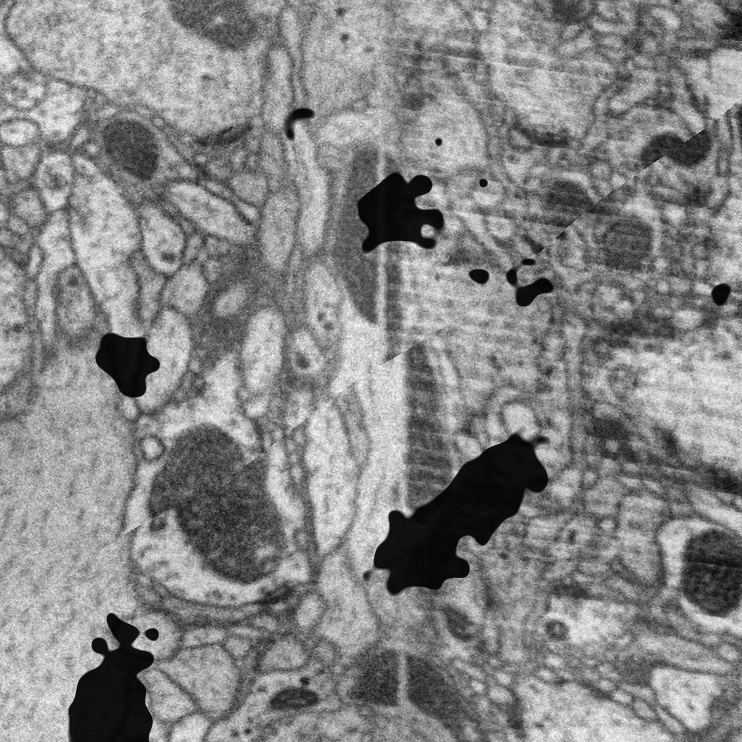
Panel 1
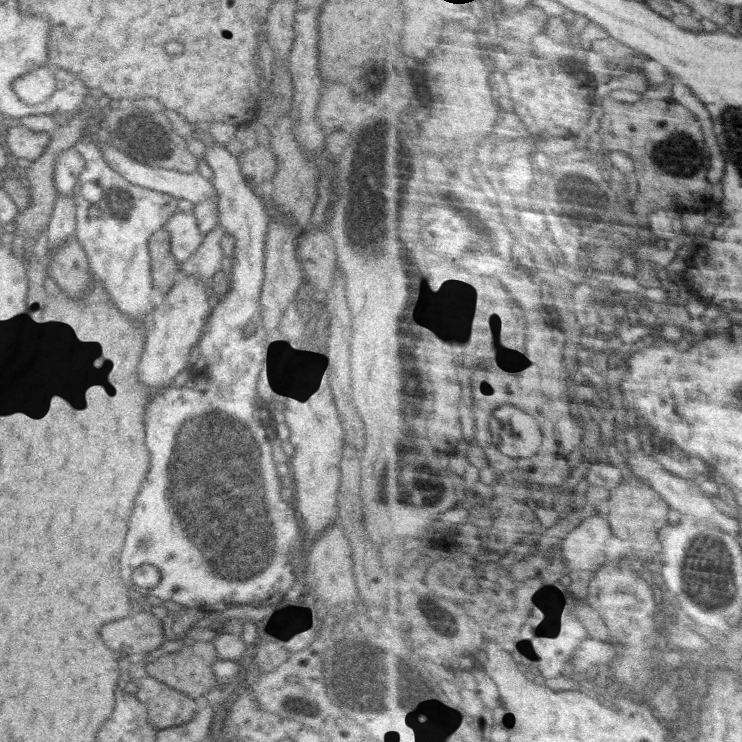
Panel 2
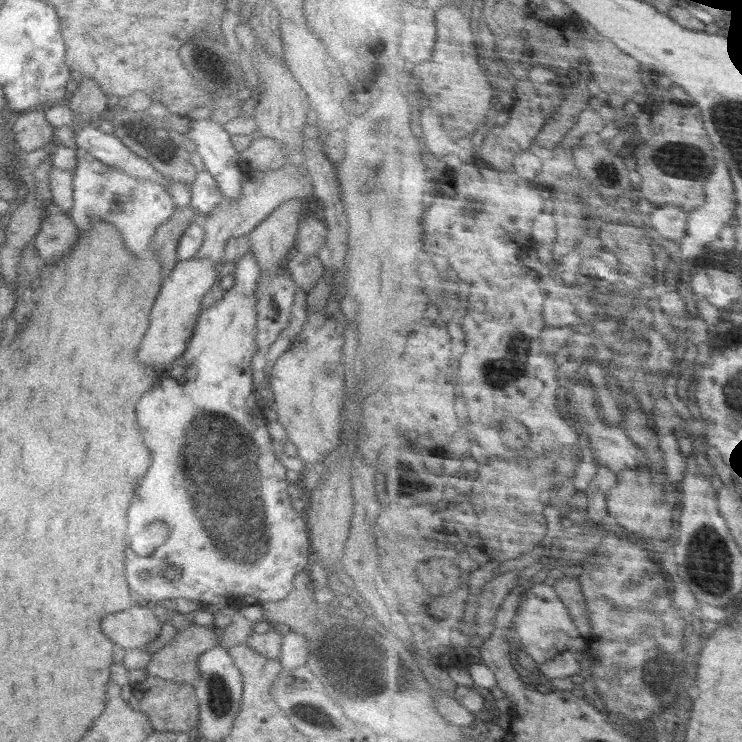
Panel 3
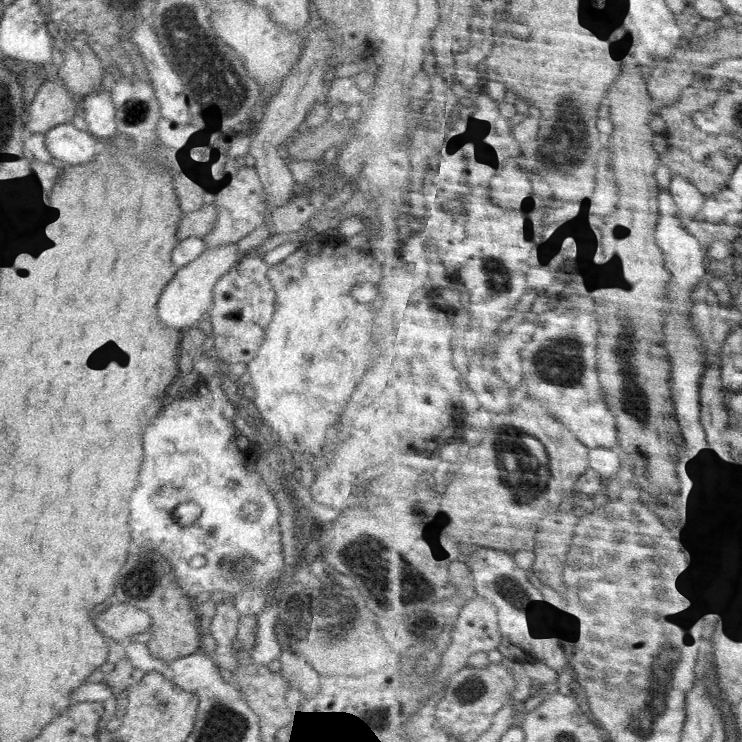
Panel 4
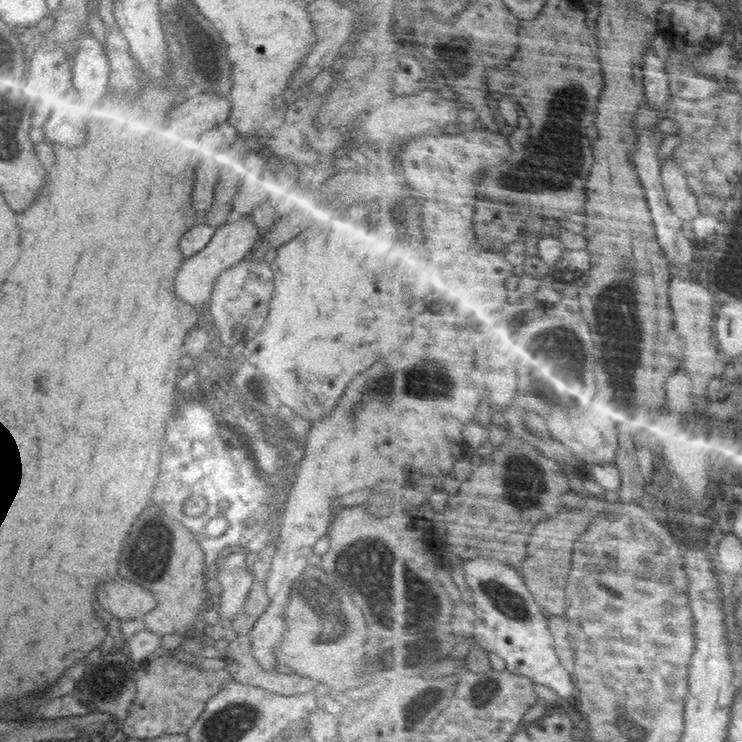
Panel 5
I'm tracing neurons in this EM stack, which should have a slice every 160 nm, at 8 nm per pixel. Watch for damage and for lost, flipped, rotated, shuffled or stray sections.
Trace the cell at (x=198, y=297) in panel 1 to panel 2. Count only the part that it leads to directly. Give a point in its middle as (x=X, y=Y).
(x=205, y=264)

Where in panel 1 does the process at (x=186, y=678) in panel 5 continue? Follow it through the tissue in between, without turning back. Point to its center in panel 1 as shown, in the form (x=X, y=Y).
(x=170, y=702)

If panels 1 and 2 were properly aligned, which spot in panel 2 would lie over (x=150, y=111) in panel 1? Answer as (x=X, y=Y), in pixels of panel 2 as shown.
(x=161, y=103)

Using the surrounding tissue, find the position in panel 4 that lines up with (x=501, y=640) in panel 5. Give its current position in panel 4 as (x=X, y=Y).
(x=497, y=622)

